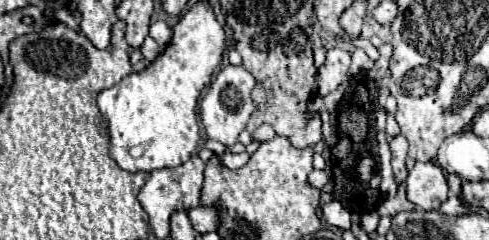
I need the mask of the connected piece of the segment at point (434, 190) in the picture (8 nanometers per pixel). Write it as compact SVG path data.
M417 162L405 180L407 198L423 210L437 210L447 200L447 180L441 166L433 162Z

